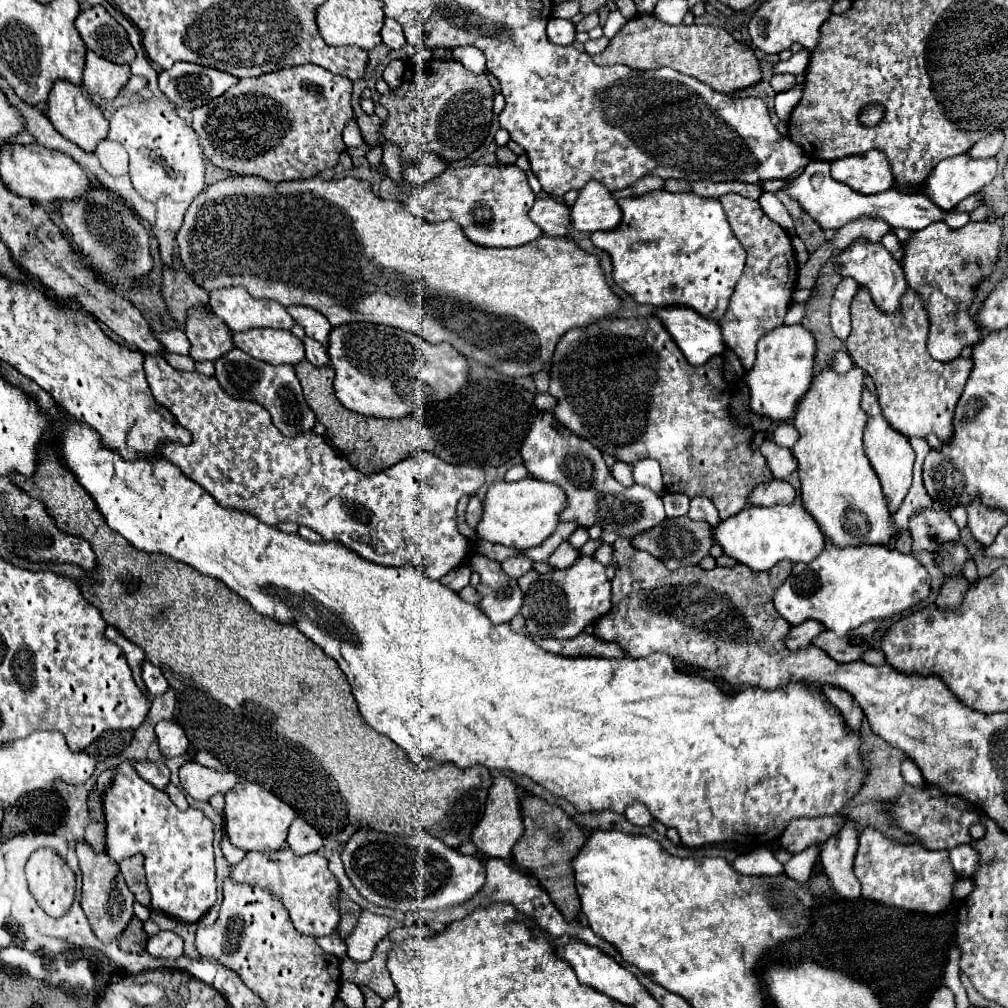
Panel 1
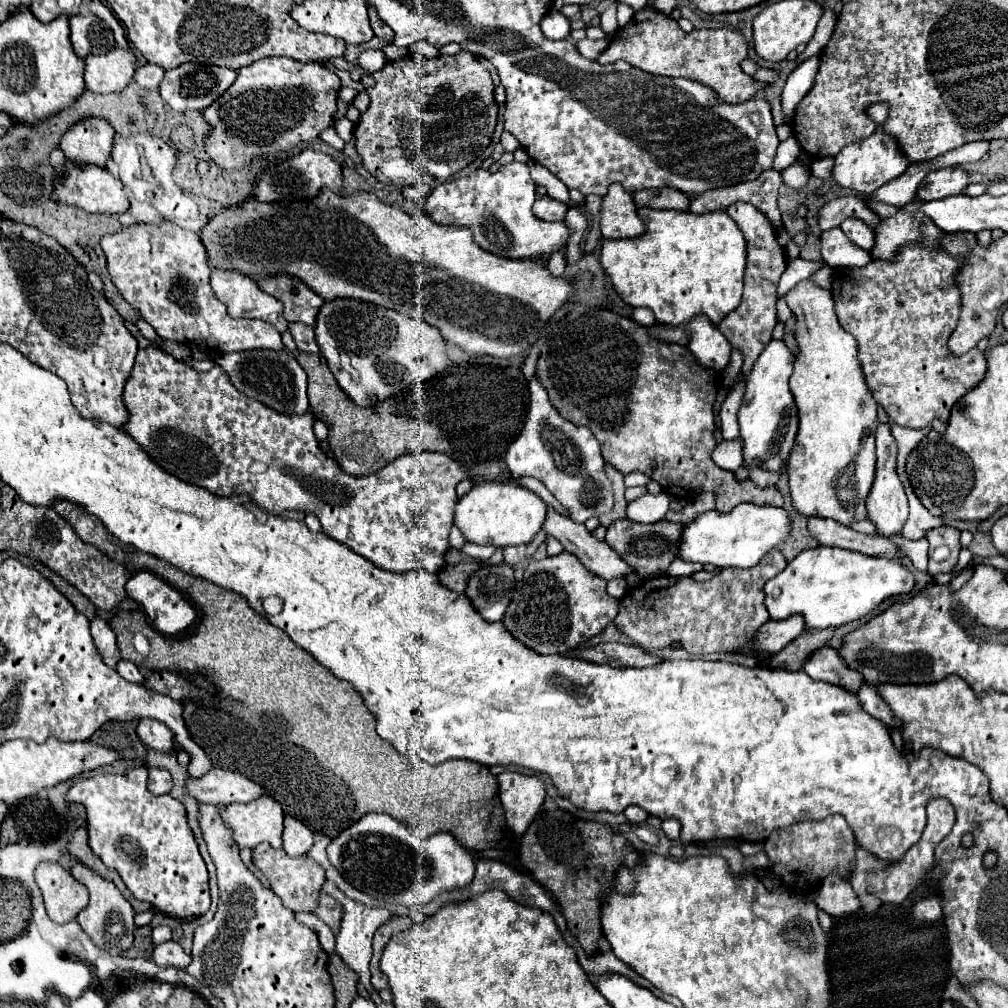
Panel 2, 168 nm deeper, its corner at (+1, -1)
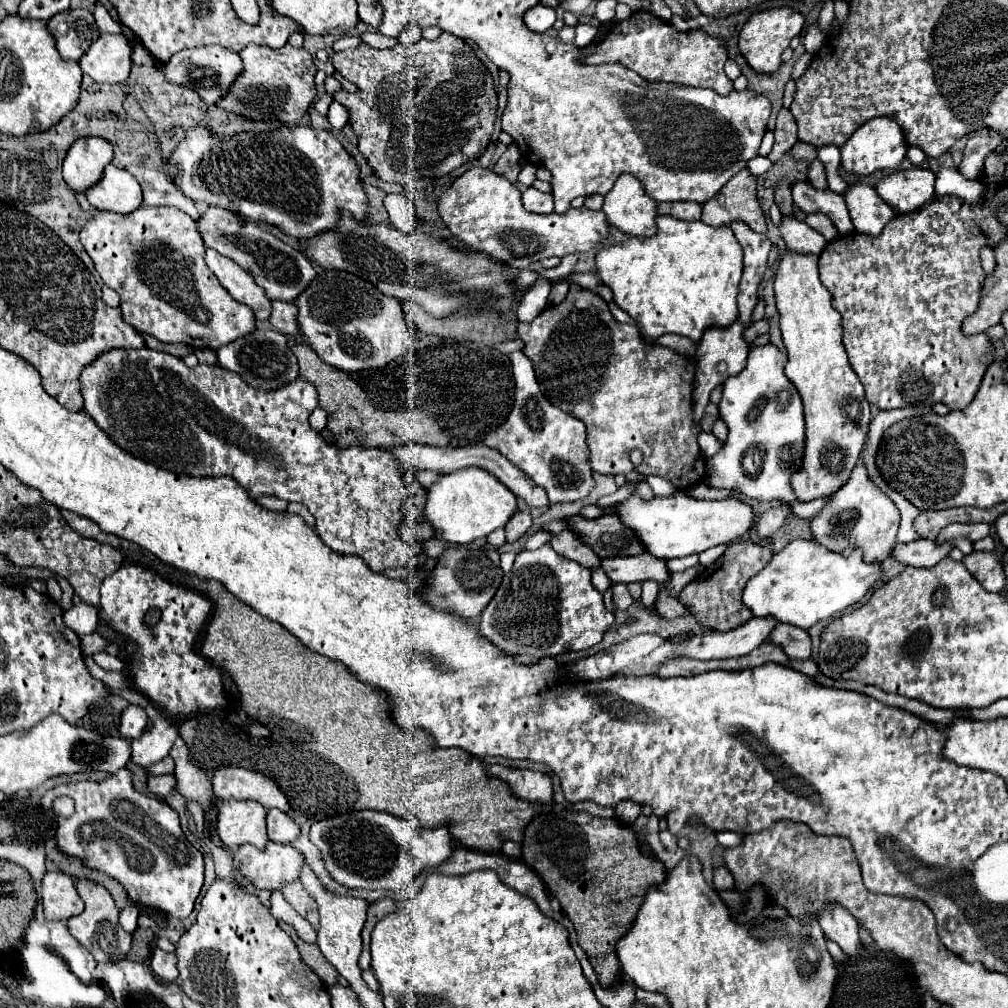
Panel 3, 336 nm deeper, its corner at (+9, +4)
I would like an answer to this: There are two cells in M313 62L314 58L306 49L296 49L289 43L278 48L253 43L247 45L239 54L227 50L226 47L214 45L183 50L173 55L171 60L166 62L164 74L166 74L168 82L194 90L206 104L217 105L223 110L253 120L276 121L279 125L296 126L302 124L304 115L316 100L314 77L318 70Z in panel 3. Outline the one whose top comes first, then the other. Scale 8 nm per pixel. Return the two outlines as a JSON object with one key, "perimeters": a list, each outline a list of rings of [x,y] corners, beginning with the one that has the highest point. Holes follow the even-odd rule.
{"perimeters":[[[[253,43],[247,45],[239,55],[244,70],[232,84],[227,96],[216,105],[253,120],[276,121],[279,125],[288,126],[302,124],[304,115],[317,96],[314,77],[318,70],[310,53],[303,48],[296,49],[289,43],[278,48]]],[[[220,45],[180,51],[166,63],[164,74],[168,82],[191,88],[200,96],[200,99],[203,99],[204,103],[211,105],[216,105],[224,99],[224,96],[227,96],[232,84],[244,70],[240,55]]]]}

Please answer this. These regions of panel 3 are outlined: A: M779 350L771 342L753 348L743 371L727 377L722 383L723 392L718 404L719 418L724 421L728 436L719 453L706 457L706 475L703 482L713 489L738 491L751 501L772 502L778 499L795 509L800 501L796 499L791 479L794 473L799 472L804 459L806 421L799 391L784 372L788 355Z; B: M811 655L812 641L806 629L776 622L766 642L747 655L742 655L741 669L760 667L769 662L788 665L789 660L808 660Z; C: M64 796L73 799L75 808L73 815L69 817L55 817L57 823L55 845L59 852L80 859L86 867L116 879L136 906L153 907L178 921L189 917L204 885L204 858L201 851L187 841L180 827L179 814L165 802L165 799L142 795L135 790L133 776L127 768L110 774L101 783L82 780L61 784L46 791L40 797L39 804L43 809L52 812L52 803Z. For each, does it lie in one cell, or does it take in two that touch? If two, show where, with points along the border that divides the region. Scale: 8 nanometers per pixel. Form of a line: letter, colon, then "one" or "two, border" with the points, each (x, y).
A: one
B: two, border (766, 642), (778, 646), (788, 660)
C: one

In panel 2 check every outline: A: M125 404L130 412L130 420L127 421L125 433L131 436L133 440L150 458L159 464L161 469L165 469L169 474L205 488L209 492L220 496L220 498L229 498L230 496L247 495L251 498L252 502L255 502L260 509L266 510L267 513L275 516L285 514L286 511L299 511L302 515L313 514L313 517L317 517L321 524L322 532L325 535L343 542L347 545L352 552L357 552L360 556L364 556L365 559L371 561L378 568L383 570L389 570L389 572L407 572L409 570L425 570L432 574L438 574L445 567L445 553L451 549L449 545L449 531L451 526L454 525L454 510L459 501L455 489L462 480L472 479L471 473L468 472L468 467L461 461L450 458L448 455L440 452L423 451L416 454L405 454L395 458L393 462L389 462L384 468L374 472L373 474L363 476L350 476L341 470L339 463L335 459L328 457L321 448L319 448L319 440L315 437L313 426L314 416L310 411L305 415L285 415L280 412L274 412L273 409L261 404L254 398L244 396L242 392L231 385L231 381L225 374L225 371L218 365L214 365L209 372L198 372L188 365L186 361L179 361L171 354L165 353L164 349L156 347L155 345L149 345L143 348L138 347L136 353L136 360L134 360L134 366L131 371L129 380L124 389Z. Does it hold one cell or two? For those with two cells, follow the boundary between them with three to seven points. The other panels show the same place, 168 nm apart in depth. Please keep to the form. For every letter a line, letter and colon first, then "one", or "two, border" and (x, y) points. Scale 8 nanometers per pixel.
A: one

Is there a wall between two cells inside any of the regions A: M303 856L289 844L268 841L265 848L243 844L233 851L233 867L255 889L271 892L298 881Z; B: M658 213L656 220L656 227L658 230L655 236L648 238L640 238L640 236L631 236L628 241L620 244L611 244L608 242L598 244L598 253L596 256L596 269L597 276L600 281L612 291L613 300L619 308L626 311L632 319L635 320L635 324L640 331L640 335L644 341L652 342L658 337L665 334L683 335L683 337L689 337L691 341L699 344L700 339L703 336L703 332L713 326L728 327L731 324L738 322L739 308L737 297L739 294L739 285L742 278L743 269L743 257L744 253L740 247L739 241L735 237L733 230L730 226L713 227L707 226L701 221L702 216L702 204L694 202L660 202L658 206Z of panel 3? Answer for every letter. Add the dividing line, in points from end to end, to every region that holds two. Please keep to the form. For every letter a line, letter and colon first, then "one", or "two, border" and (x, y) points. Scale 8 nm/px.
A: one
B: two, border (659, 214), (666, 214), (681, 220), (700, 220)

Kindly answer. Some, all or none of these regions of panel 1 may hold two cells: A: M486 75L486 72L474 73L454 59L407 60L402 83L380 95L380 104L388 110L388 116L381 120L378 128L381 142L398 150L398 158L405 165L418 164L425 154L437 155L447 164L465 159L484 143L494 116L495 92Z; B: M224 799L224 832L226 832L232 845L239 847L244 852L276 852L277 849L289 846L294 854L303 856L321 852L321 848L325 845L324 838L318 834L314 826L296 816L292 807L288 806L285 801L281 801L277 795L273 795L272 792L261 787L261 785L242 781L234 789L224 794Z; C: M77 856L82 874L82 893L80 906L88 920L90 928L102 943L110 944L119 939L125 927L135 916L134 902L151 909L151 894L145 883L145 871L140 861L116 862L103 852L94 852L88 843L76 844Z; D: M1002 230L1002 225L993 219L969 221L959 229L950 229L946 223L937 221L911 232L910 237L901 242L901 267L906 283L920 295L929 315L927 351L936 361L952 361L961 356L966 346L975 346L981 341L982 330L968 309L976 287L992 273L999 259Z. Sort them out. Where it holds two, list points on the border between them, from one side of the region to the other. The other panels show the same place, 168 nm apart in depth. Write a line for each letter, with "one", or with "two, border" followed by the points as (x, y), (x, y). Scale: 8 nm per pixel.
A: one
B: two, border (296, 816), (289, 824), (286, 836), (287, 845)
C: two, border (118, 863), (117, 869), (135, 901)
D: one

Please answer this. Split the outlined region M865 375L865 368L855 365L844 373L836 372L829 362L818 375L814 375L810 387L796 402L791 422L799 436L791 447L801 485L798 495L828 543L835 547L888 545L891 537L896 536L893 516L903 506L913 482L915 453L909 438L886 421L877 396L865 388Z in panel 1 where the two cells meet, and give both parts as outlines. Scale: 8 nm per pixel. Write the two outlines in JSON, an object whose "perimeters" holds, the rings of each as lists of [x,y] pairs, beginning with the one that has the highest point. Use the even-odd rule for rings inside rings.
{"perimeters":[[[[831,362],[814,375],[807,391],[798,399],[791,425],[797,431],[798,438],[791,447],[797,461],[797,473],[800,482],[798,495],[829,544],[835,547],[858,546],[864,544],[888,545],[892,536],[896,536],[893,516],[889,514],[881,483],[873,471],[863,446],[863,431],[866,428],[867,415],[861,404],[864,394],[863,367],[853,366],[844,373],[836,372]]],[[[868,388],[864,390],[861,404],[867,415],[866,428],[863,431],[863,446],[866,456],[881,483],[889,514],[895,516],[896,511],[903,506],[904,498],[907,498],[908,490],[912,486],[915,453],[909,443],[909,438],[896,431],[886,421],[877,396],[870,393]]]]}

